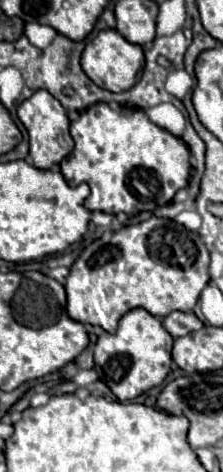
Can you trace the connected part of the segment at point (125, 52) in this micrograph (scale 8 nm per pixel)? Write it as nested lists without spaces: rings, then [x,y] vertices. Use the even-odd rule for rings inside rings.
[[[101,30],[83,50],[81,56],[81,68],[83,72],[99,86],[105,88],[109,92],[123,92],[129,90],[131,86],[137,84],[141,70],[145,66],[145,56],[143,56],[143,48],[137,44],[127,42],[117,30]]]

